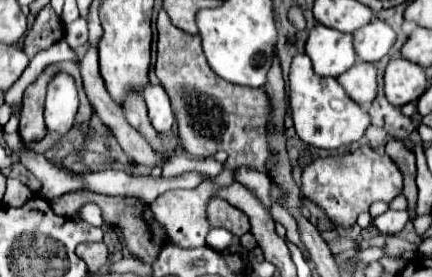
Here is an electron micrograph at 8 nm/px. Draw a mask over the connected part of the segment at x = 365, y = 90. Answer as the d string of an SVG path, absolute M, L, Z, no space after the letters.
M356 61L346 73L336 77L336 81L344 87L346 95L352 97L360 107L368 107L376 97L376 67L372 63Z

